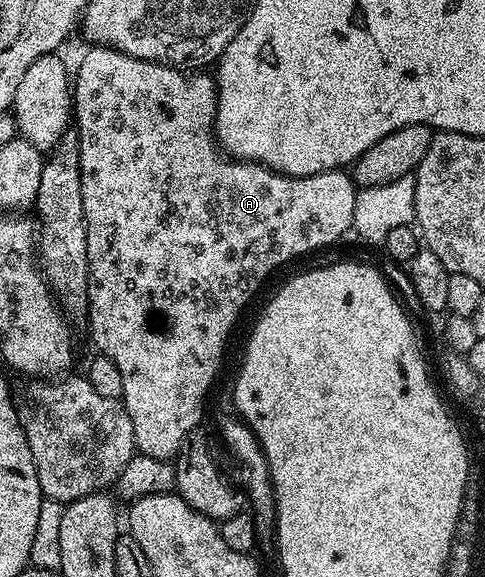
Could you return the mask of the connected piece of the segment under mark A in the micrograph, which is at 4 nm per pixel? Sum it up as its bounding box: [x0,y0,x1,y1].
[72,45,358,460]

